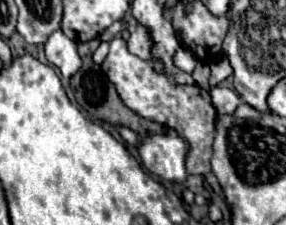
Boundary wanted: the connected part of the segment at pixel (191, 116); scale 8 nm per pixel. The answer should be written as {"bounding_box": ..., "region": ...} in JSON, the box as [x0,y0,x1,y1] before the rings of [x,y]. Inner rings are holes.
{"bounding_box":[102,36,216,174],"region":[[[116,36],[110,42],[110,52],[102,62],[102,72],[116,86],[120,98],[134,110],[136,114],[160,122],[168,128],[174,128],[188,144],[190,144],[190,170],[188,174],[206,174],[210,172],[210,154],[214,140],[214,124],[216,110],[210,102],[210,96],[200,86],[192,84],[174,84],[172,76],[166,72],[156,72],[154,60],[142,60],[128,52],[126,38]]]}

